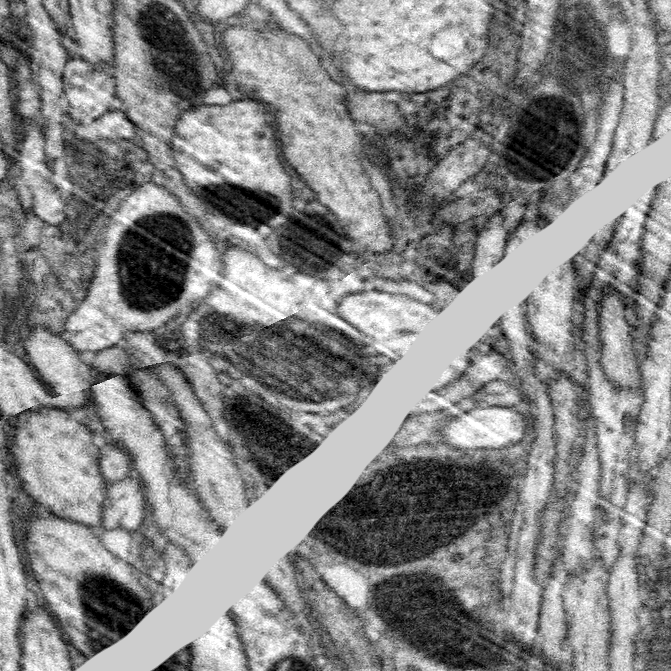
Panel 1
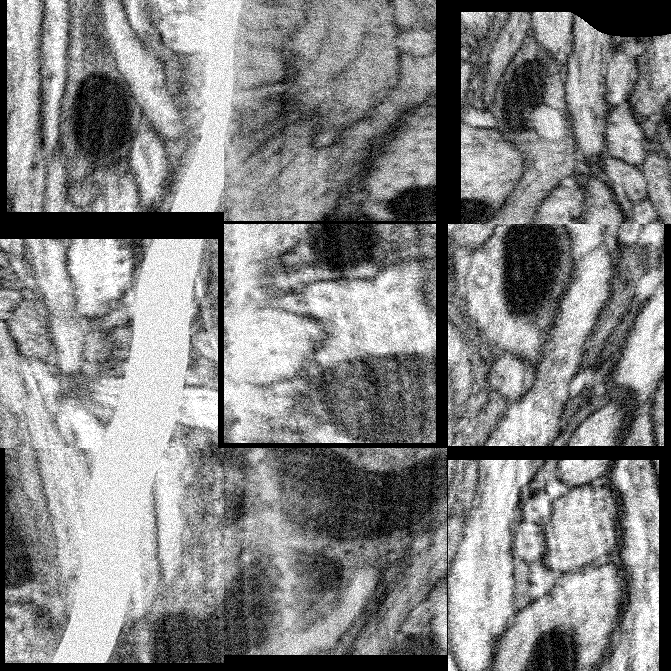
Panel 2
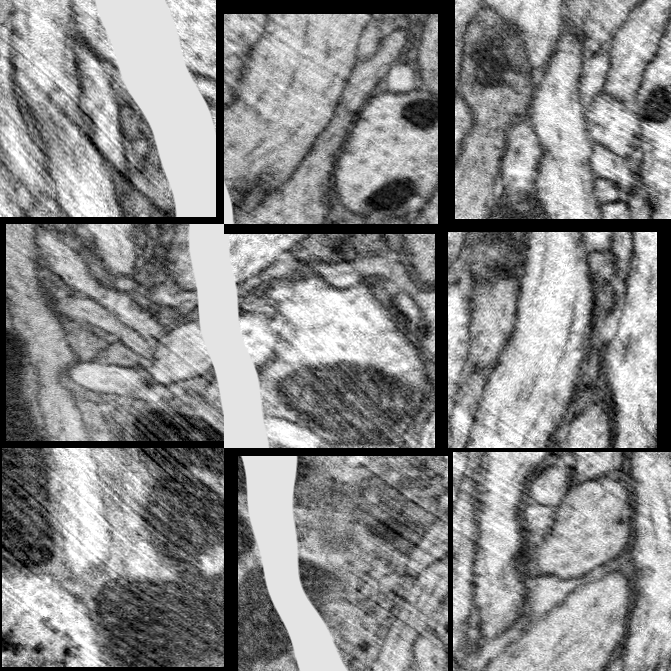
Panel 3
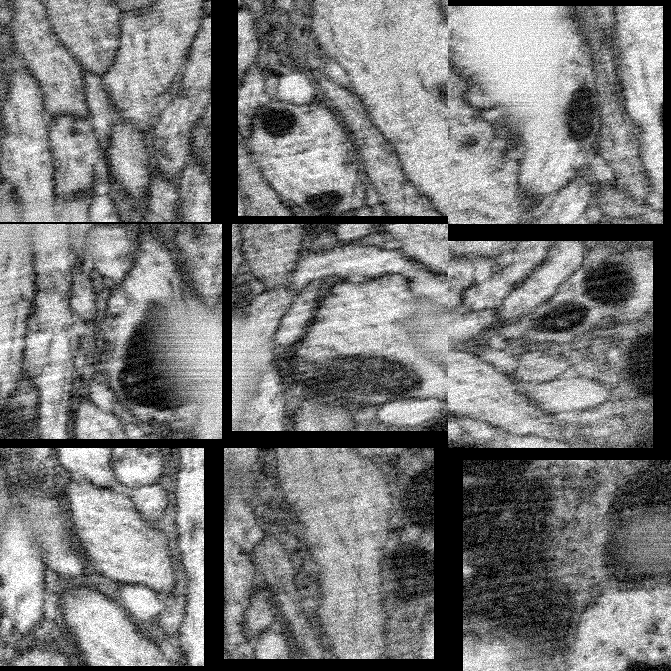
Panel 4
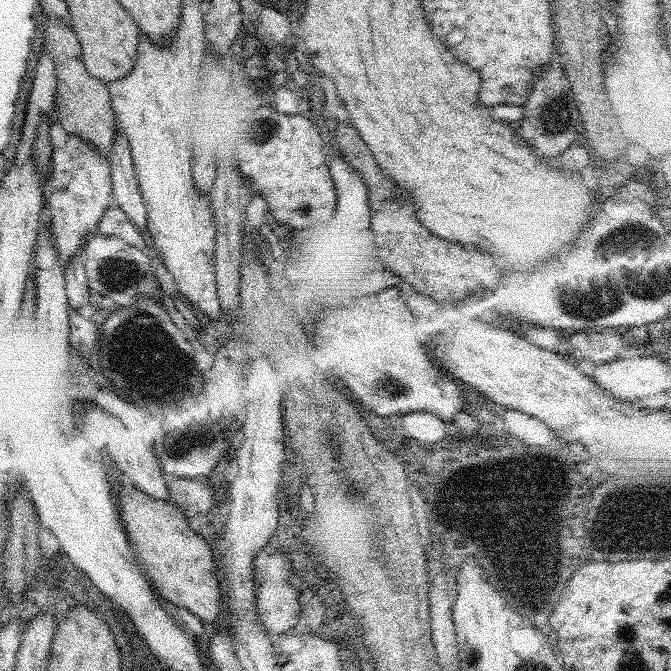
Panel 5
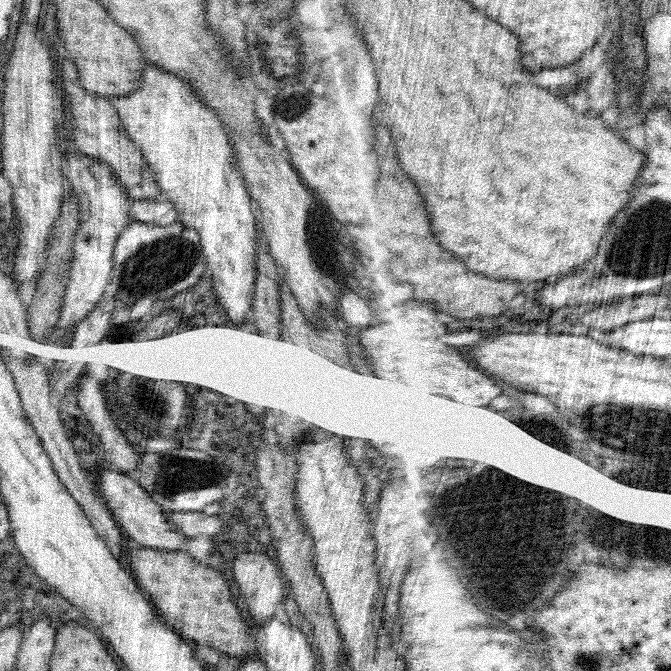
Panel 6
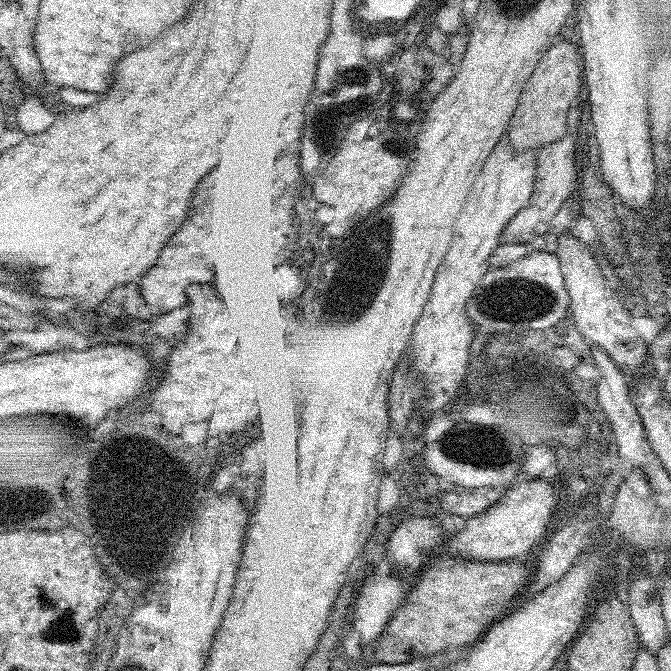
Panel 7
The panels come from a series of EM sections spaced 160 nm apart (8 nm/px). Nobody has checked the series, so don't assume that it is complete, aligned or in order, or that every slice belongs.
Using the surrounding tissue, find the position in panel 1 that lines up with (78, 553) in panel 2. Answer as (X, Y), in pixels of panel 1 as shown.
(597, 565)

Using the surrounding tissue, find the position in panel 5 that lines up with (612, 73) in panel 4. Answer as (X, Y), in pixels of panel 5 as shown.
(590, 74)

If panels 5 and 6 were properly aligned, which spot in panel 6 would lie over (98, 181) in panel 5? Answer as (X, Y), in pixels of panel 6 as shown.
(107, 178)

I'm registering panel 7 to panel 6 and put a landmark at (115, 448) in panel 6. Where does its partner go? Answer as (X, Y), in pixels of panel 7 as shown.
(559, 432)

